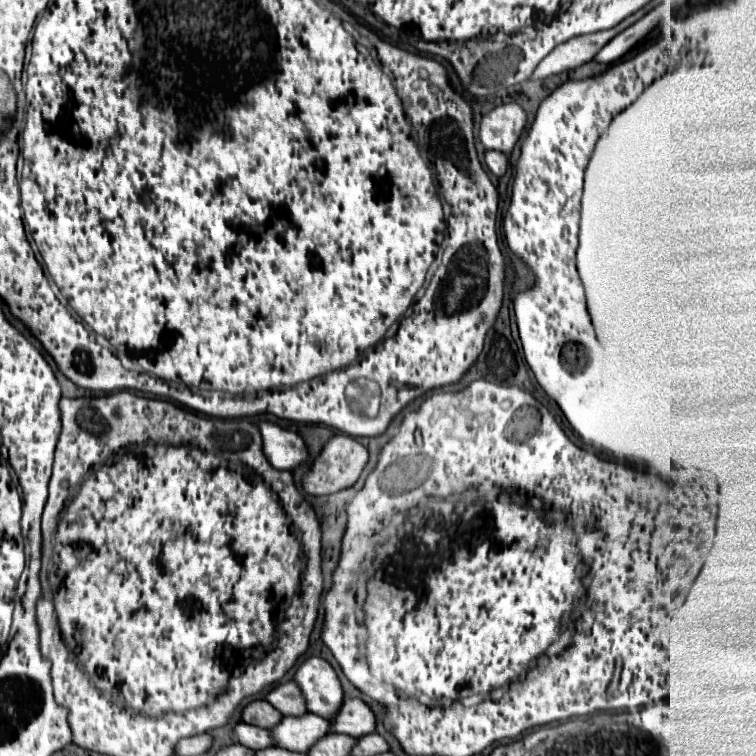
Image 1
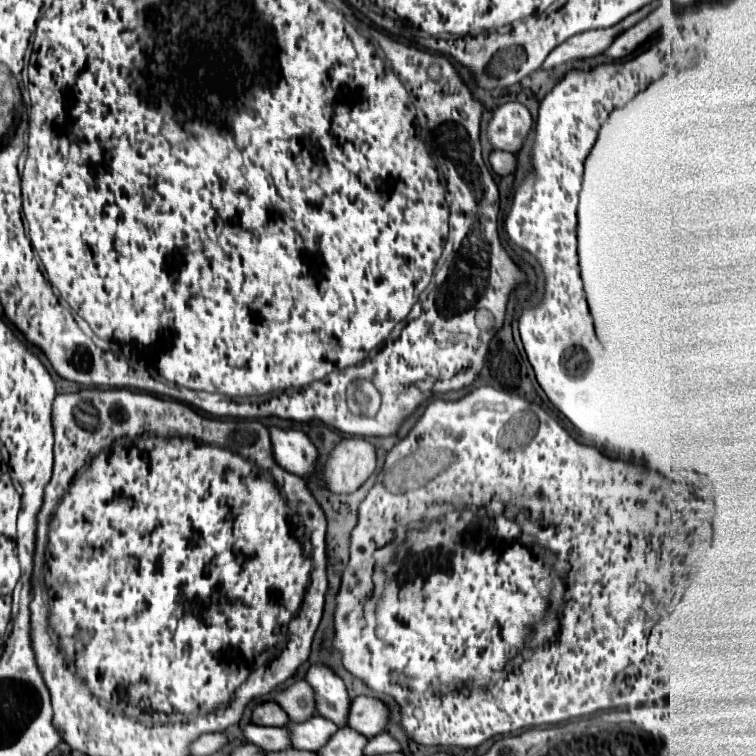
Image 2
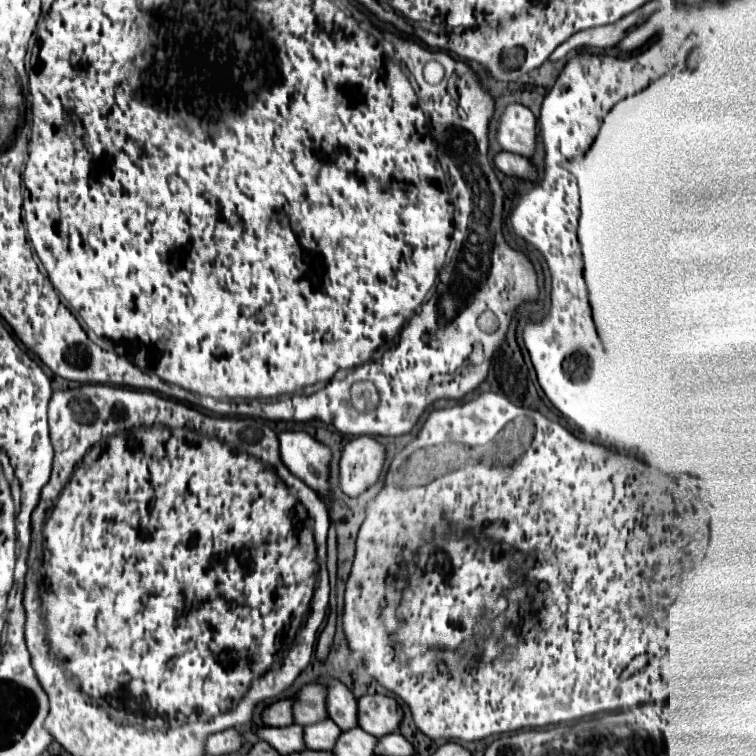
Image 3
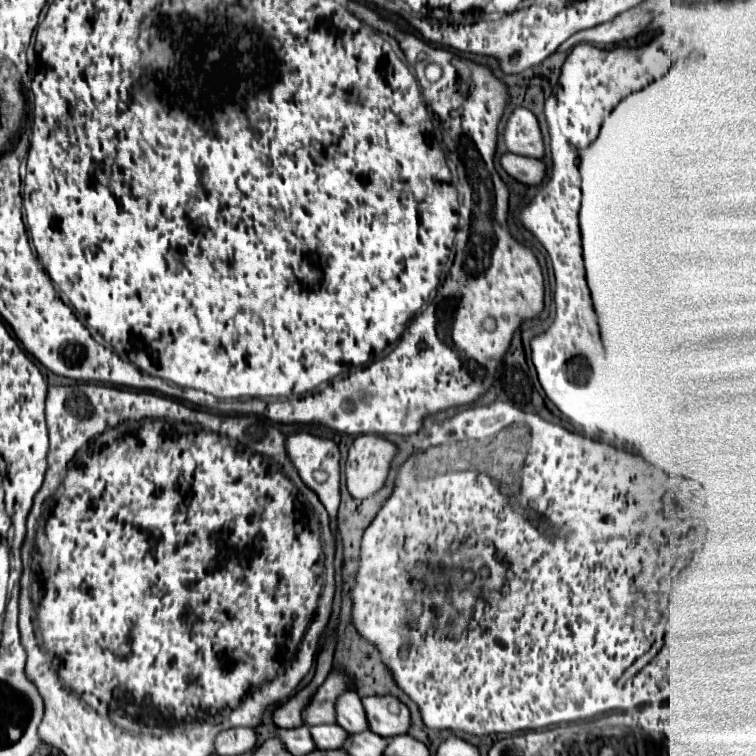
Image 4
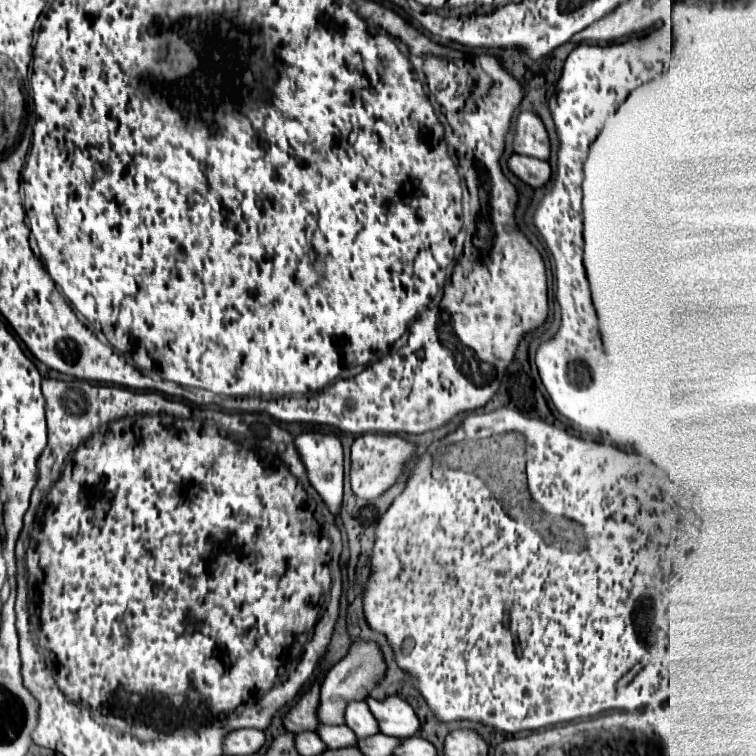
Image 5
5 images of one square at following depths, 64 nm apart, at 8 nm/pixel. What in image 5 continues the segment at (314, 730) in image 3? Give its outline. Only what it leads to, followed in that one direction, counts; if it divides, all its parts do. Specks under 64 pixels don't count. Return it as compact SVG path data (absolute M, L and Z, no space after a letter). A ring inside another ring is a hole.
M320 724L316 728L316 734L320 736L320 740L324 740L326 748L356 746L356 734L352 734L352 730L346 726L324 726L324 724Z

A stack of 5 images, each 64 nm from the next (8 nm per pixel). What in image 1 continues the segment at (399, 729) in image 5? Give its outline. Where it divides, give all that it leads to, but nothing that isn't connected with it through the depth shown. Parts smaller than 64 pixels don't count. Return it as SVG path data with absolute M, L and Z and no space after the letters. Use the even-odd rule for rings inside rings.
M346 698L334 718L330 718L332 734L348 734L352 738L360 738L364 734L374 732L376 720L372 710L358 698Z

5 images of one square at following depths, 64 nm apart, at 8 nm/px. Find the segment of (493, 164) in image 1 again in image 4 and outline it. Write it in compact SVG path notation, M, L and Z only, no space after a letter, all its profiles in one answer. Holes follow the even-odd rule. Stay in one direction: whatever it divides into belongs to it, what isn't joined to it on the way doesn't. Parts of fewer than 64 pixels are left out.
M506 152L506 154L502 154L500 164L512 178L516 178L518 182L524 182L528 186L536 186L544 178L544 164L536 158L526 158L526 156Z

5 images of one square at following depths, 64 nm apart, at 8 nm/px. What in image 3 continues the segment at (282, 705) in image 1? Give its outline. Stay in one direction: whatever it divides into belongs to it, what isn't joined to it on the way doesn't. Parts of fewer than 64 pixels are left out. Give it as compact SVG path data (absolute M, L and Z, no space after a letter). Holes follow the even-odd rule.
M306 684L292 696L294 724L306 726L326 718L326 690L318 684Z

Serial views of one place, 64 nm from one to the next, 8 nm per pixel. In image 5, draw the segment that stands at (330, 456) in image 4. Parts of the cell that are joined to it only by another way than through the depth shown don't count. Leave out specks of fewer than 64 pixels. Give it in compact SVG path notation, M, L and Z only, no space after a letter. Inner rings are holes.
M306 432L306 434L296 436L294 446L296 446L298 454L300 454L300 460L302 460L304 468L306 468L310 484L322 496L328 510L336 516L338 508L340 508L340 502L342 502L342 486L344 486L344 452L342 452L340 440L334 434Z

